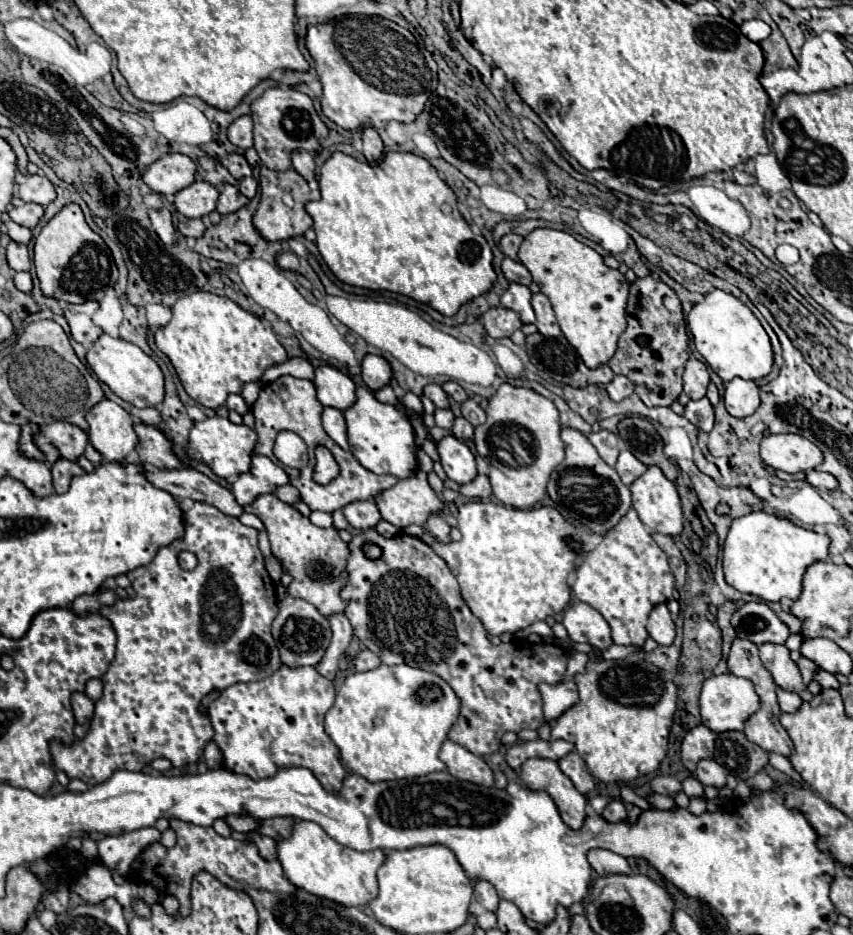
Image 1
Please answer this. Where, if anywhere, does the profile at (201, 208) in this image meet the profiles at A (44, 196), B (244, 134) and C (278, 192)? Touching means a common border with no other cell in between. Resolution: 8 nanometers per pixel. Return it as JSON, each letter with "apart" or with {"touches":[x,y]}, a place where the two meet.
{"A":"apart","B":"apart","C":"apart"}

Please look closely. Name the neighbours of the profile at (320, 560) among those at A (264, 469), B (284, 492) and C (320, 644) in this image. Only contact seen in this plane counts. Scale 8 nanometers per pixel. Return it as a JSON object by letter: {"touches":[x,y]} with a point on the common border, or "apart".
{"A":{"touches":[258,496]},"B":{"touches":[283,500]},"C":{"touches":[311,604]}}

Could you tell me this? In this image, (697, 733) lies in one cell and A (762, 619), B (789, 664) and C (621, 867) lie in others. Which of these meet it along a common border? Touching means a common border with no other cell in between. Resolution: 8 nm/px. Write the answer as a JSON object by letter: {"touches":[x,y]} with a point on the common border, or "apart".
{"A":"apart","B":"apart","C":"apart"}

